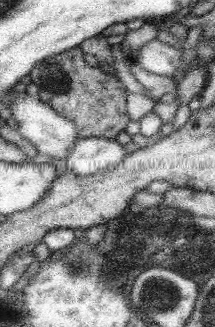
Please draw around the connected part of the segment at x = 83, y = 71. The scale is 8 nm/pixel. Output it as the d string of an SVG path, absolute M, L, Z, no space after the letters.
M78 45L42 59L27 74L37 87L37 98L50 106L59 116L70 120L80 138L114 139L129 122L125 114L125 88L114 74L89 67Z

